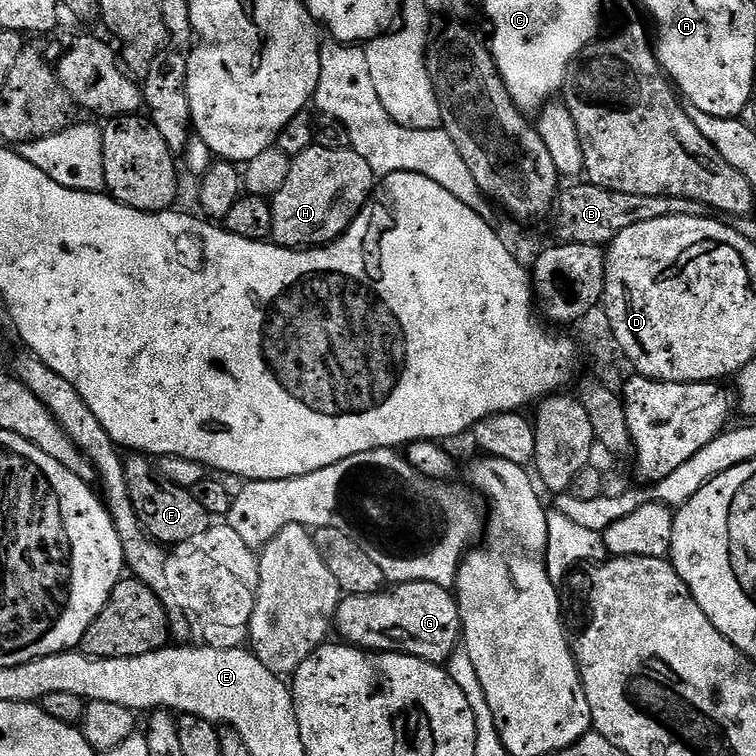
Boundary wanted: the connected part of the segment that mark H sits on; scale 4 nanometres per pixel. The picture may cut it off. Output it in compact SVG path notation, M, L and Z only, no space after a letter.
M315 143L302 150L302 154L292 157L290 175L286 177L282 190L271 197L274 214L271 243L280 248L301 250L332 243L373 199L377 183L378 177L370 170L366 158L350 146L327 148Z

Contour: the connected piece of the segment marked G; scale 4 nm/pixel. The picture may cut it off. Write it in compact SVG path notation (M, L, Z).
M415 580L409 584L396 584L391 590L366 594L365 596L345 595L336 611L335 631L340 631L339 639L357 648L370 652L404 652L417 656L431 664L447 665L448 659L462 644L460 604L449 589L434 582Z

